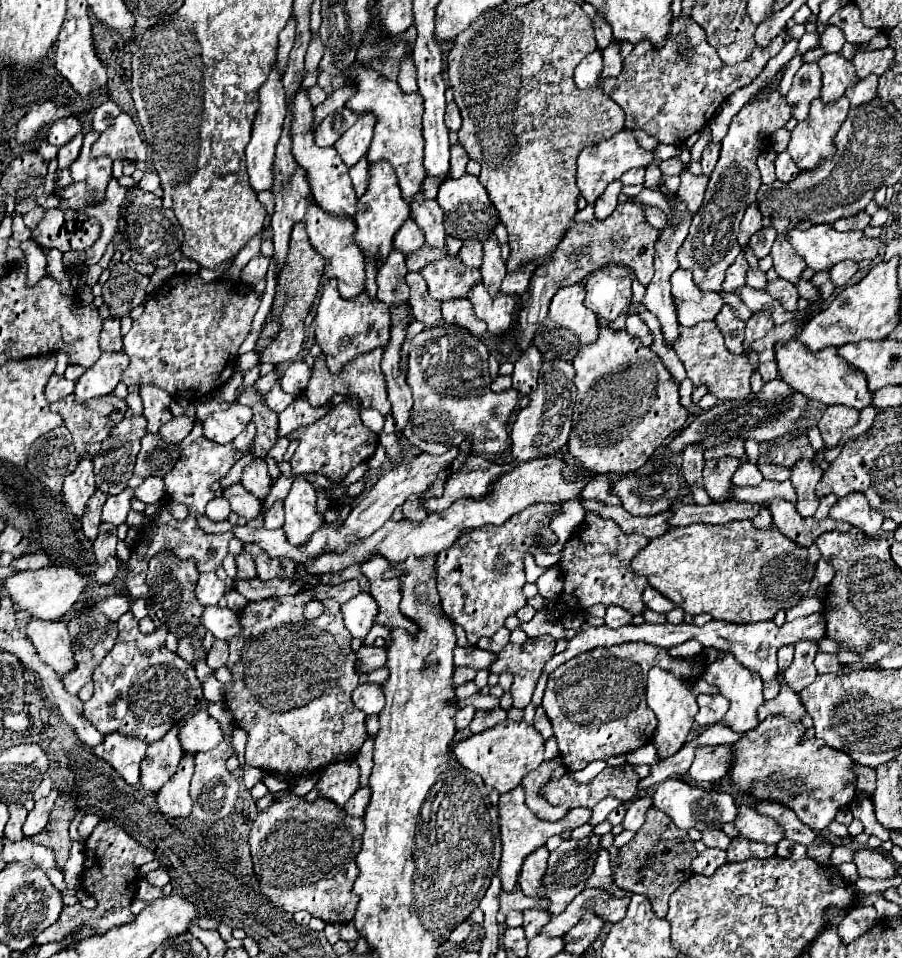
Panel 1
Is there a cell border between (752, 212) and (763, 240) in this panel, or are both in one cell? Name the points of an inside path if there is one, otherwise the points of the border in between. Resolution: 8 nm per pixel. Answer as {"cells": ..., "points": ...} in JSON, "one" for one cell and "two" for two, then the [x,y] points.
{"cells":"two","points":[[748,244],[750,237],[754,236],[755,232],[758,232],[763,227]]}

